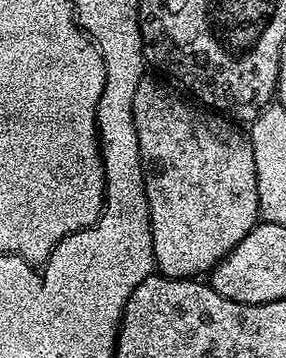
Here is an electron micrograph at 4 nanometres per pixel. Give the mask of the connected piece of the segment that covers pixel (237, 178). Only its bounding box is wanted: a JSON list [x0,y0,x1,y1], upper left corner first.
[133,76,260,279]

